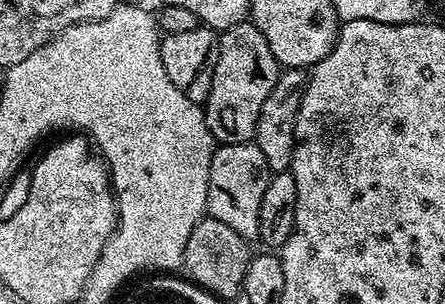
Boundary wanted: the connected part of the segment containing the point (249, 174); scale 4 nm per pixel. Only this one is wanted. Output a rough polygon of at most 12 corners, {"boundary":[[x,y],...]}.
{"boundary":[[256,142],[211,157],[205,210],[239,237],[261,234],[270,178]]}

